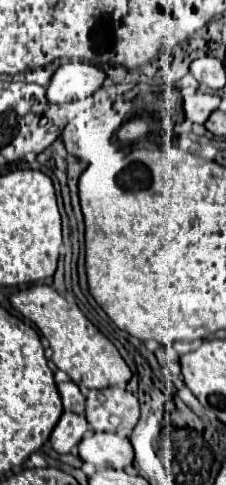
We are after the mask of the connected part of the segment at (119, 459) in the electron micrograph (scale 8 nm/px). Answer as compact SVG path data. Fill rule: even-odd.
M88 433L80 443L80 457L96 467L112 467L124 469L132 465L134 451L128 437L120 437L118 433Z

